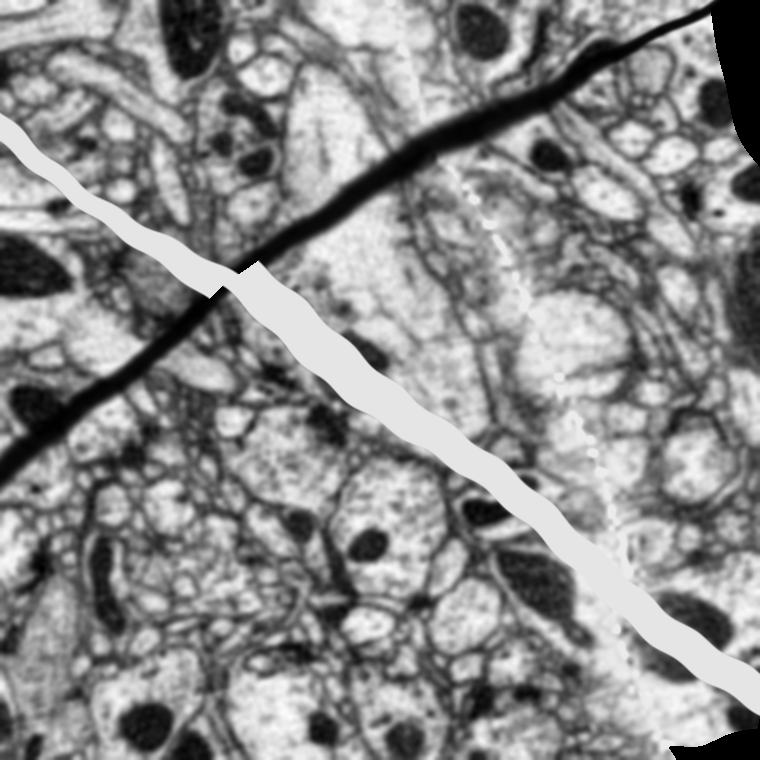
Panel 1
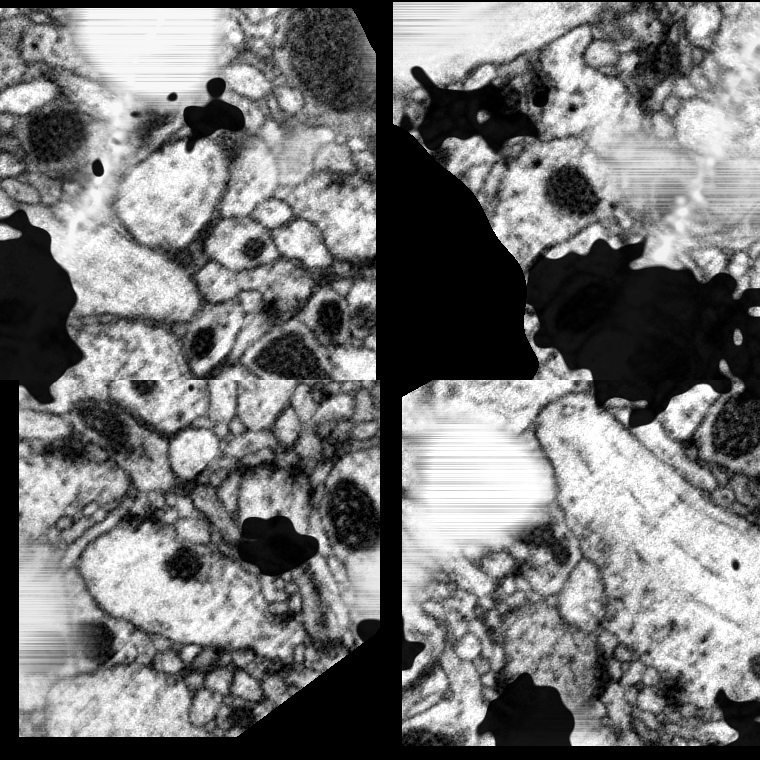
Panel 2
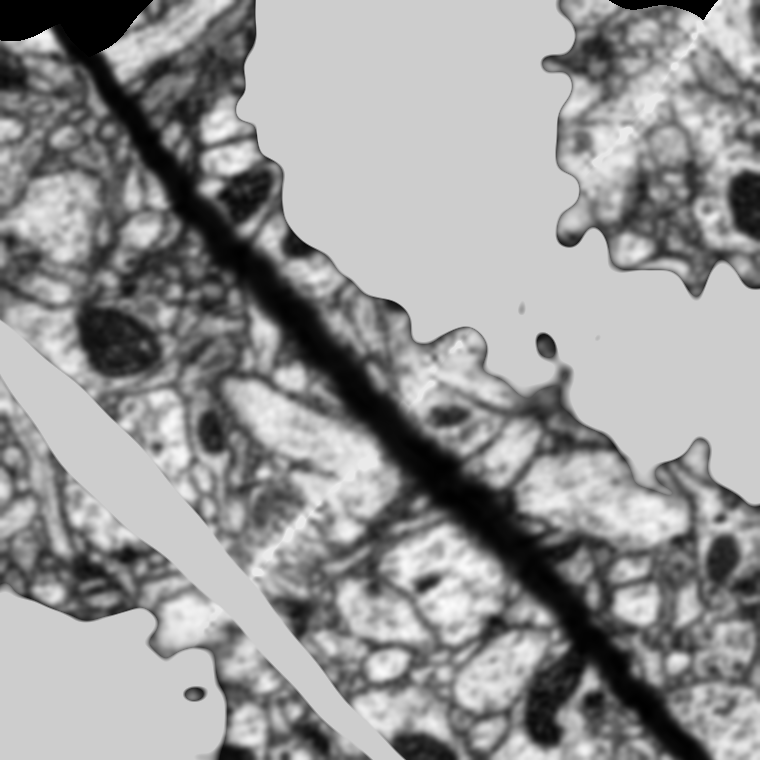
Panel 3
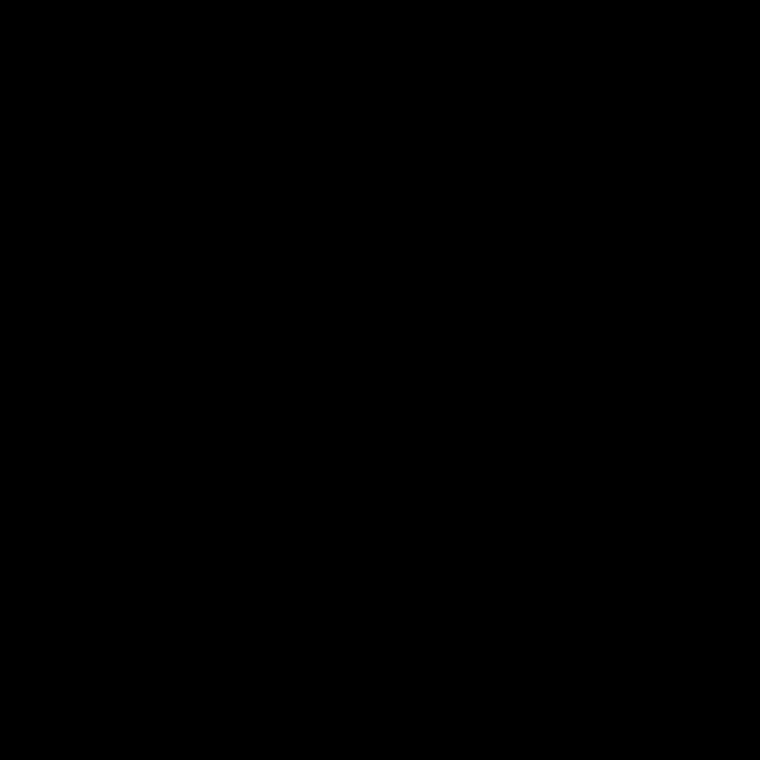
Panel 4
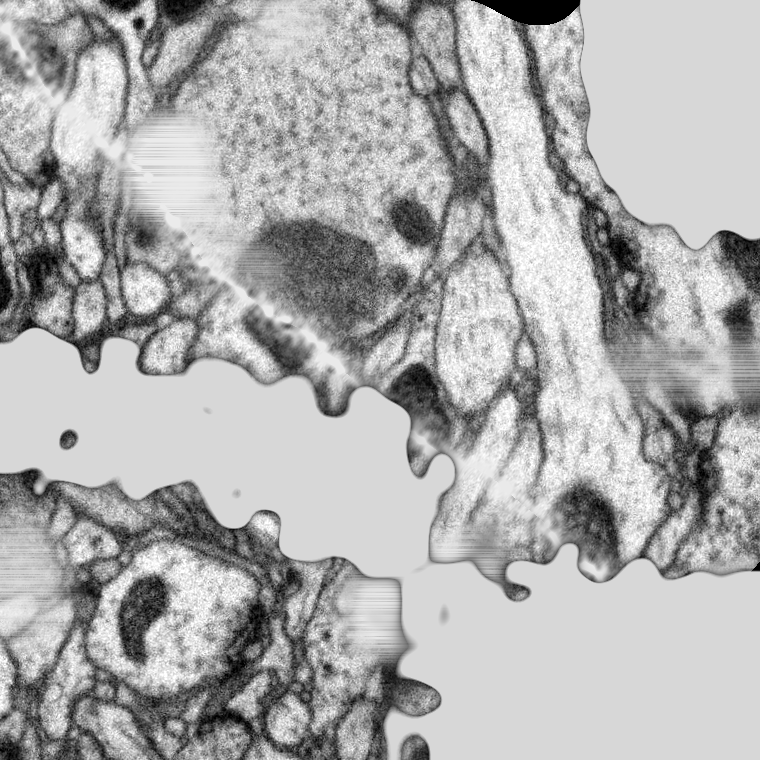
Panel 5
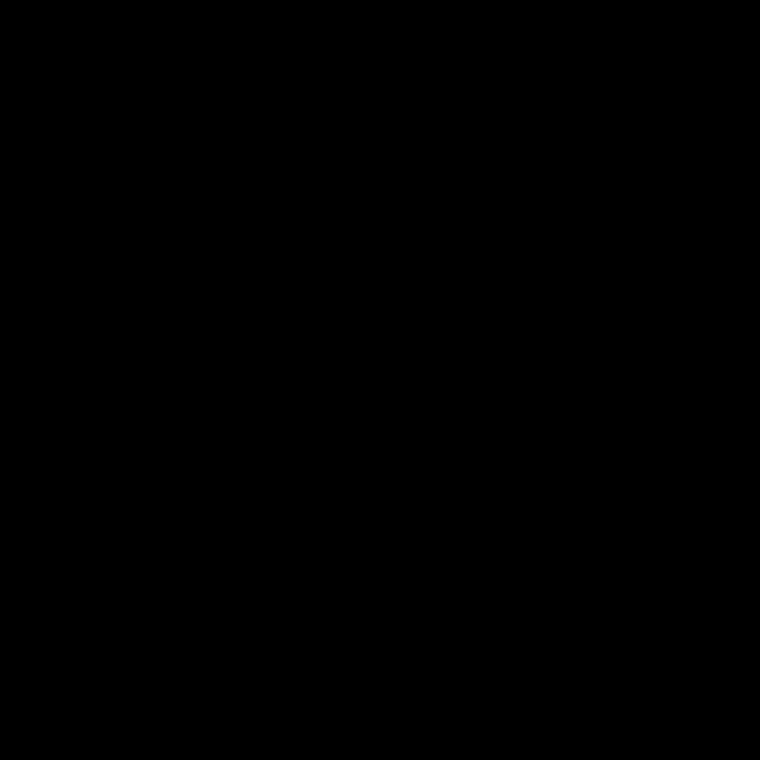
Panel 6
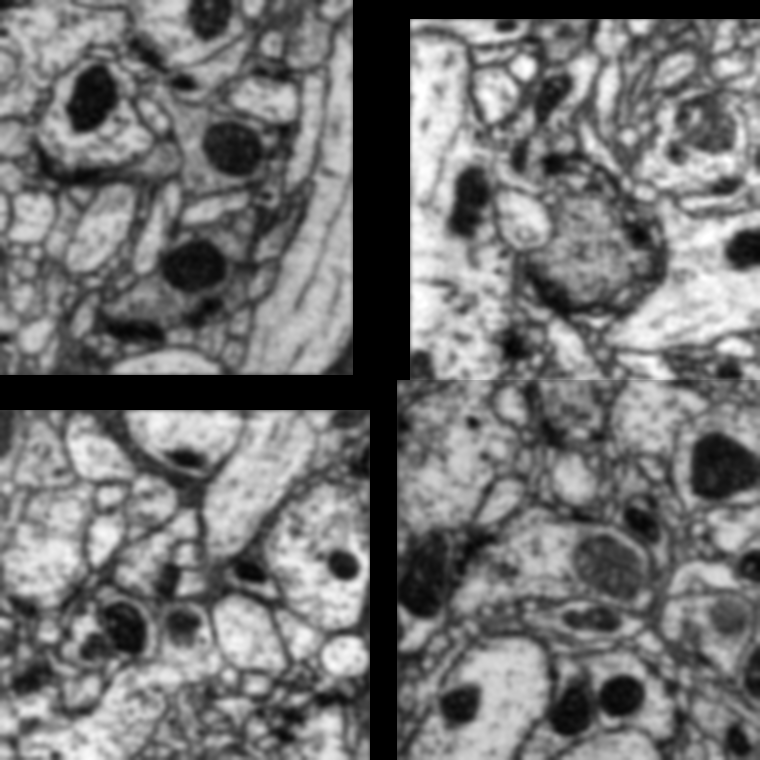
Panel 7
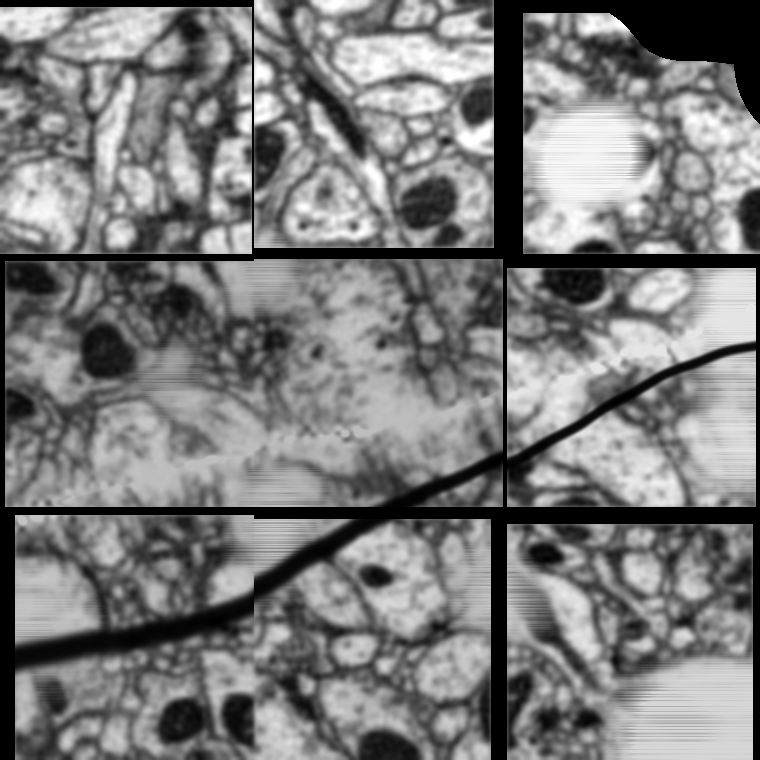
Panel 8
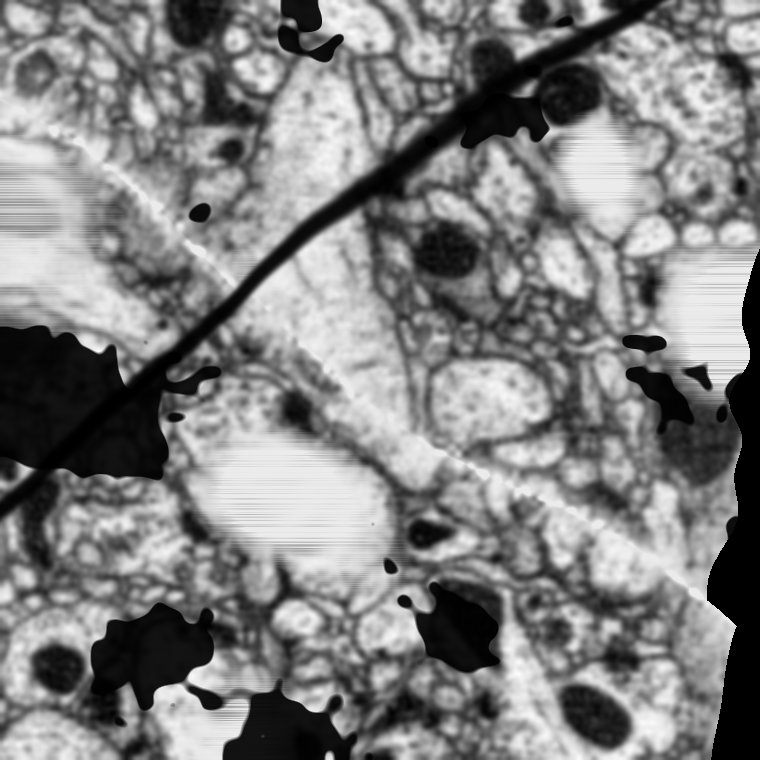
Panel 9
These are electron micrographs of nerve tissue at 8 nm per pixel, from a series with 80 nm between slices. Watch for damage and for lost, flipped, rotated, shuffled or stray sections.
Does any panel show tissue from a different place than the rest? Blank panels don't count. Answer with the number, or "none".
5

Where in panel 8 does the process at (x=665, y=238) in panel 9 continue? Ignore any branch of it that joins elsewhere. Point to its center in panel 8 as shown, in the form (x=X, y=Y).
(x=656, y=293)

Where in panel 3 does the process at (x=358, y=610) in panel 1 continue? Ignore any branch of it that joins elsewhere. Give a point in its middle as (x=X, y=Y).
(x=384, y=666)

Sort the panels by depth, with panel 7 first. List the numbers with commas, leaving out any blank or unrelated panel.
7, 2, 9, 1, 8, 3

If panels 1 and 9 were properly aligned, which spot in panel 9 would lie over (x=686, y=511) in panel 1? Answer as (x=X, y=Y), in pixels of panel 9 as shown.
(x=609, y=606)

